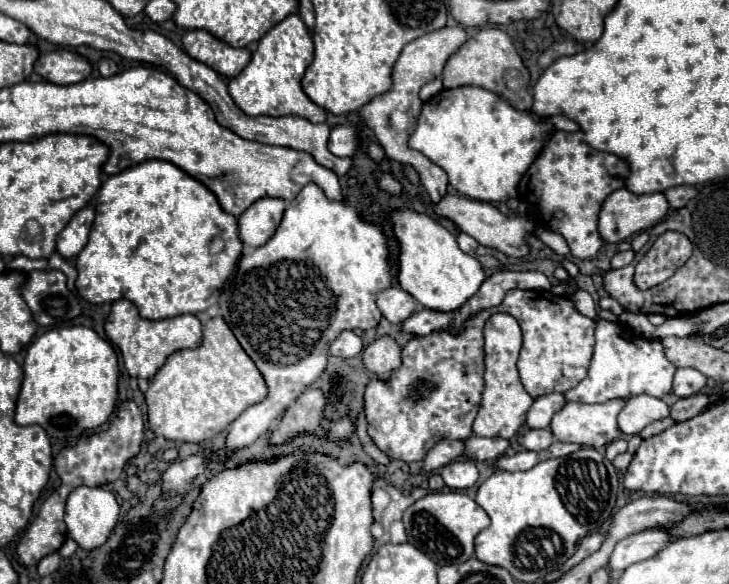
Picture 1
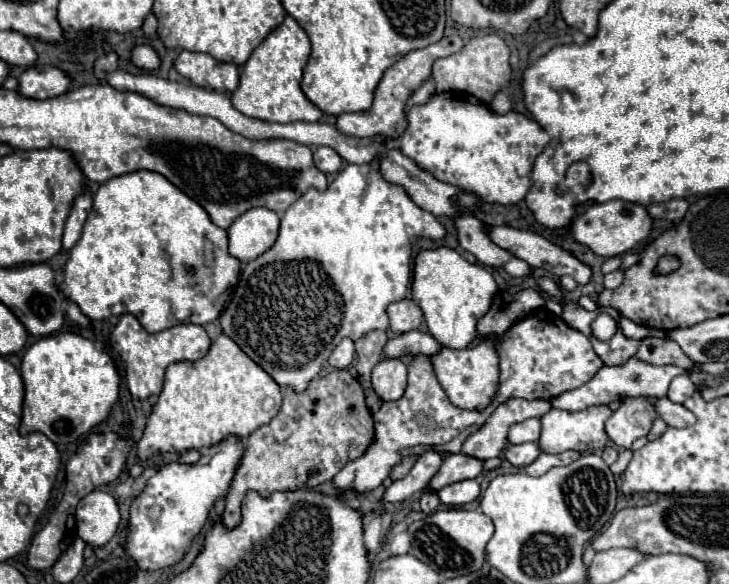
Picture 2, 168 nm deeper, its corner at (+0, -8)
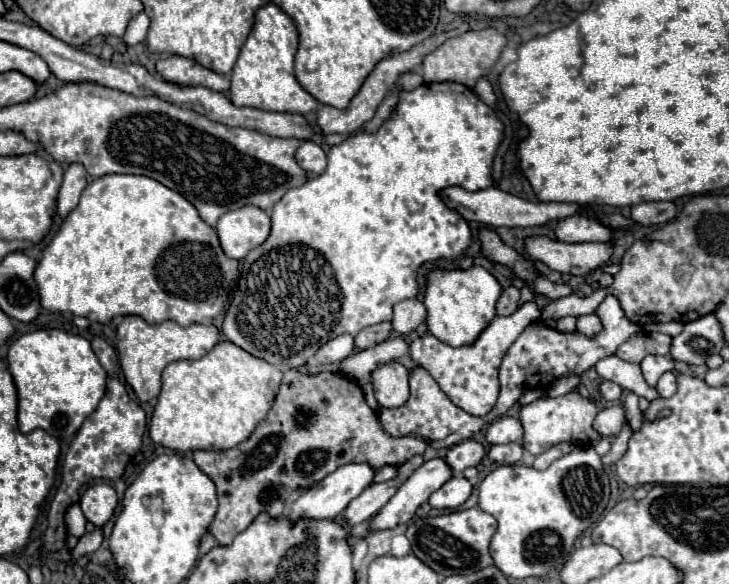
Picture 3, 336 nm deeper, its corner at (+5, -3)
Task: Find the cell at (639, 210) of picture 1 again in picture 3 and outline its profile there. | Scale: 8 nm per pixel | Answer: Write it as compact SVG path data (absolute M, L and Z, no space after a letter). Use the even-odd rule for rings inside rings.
M572 215L558 221L554 233L556 239L564 243L586 243L586 241L610 241L612 229L608 229L594 217Z

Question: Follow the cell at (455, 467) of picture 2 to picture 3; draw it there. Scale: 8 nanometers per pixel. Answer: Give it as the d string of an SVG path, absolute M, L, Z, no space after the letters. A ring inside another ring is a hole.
M444 459L426 461L418 467L392 495L392 499L374 515L370 523L370 531L392 529L400 523L408 523L416 509L428 501L428 497L440 489L452 477L452 469L446 465Z

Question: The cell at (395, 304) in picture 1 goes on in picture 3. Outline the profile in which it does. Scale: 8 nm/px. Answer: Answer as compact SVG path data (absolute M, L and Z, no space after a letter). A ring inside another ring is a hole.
M406 299L394 307L392 327L402 335L414 331L424 321L426 321L426 307L420 299Z

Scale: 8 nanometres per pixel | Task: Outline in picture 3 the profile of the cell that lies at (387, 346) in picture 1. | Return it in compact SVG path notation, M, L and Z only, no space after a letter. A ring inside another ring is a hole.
M396 361L386 363L372 373L374 397L380 407L396 409L408 401L408 397L410 397L408 373L410 371Z

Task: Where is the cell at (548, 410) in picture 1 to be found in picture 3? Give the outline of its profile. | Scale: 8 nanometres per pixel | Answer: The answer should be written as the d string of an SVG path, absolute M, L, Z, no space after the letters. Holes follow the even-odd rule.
M500 417L494 423L490 423L486 431L486 441L496 445L496 443L518 443L522 439L522 425L514 417Z

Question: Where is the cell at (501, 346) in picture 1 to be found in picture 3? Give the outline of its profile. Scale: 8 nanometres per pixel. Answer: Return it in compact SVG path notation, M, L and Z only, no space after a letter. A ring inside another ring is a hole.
M466 439L454 447L448 449L446 453L446 465L454 469L454 475L460 475L466 467L476 467L482 457L484 457L484 447L472 439Z

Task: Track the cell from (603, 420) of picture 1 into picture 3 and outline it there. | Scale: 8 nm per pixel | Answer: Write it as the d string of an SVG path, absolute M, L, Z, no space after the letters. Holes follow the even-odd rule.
M578 391L566 393L562 397L542 397L520 409L520 423L524 429L522 447L532 455L540 455L552 445L562 441L580 447L584 445L590 447L600 439L600 435L592 429L592 421L596 415L598 415L598 407L590 399L584 399Z

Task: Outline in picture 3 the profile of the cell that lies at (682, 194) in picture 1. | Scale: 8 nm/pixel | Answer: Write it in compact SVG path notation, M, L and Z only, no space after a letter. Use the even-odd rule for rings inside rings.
M652 201L638 203L632 207L632 219L640 225L664 225L672 221L676 215L676 207L672 201Z

